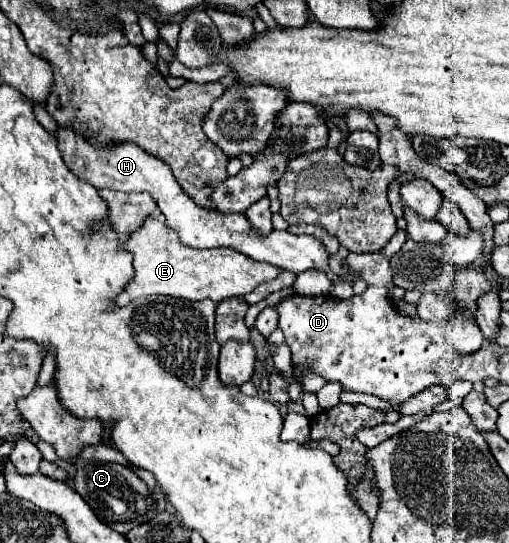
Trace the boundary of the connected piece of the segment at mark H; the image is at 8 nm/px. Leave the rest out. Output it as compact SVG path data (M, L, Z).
M59 128L57 140L59 140L61 156L65 164L69 166L69 170L81 180L87 180L89 184L93 184L95 188L99 190L113 188L121 192L149 192L153 200L157 202L159 210L165 214L167 224L179 232L181 242L185 242L187 246L201 248L201 250L229 246L251 256L257 262L267 262L281 270L291 270L295 274L301 274L303 270L321 270L325 274L329 272L329 252L325 244L319 242L315 236L305 236L305 234L295 236L291 232L273 230L271 236L263 238L255 234L245 214L219 214L219 212L209 212L205 208L199 208L177 184L177 180L171 174L171 168L163 160L143 152L133 142L123 142L117 146L97 150L89 142L85 142L81 134L69 128Z

